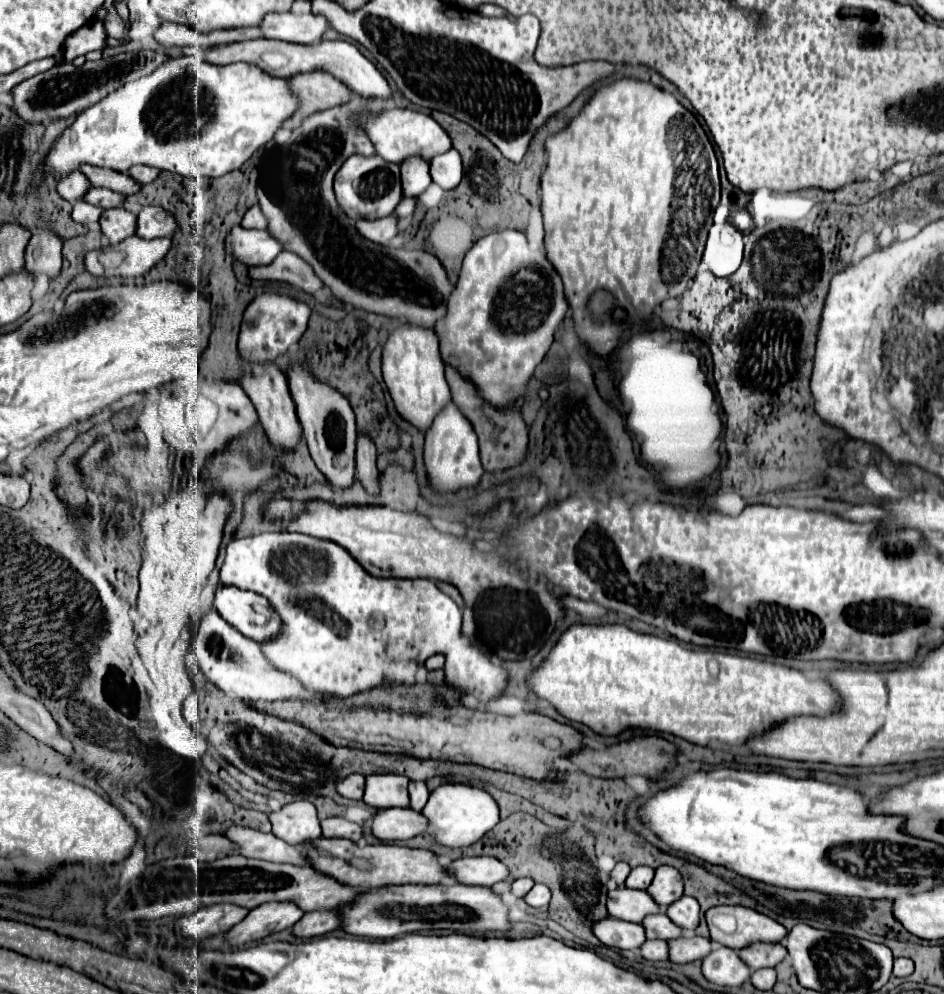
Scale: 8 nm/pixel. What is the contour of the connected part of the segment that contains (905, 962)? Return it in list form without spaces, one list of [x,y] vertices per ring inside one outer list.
[[[896,958],[894,960],[894,976],[906,978],[914,972],[914,962],[910,958]]]

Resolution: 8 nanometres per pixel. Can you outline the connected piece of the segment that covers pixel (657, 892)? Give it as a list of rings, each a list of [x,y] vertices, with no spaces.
[[[672,866],[656,868],[656,876],[648,886],[648,894],[652,896],[652,900],[656,900],[660,908],[670,906],[674,900],[682,896],[682,892],[684,892],[684,882],[676,868]]]

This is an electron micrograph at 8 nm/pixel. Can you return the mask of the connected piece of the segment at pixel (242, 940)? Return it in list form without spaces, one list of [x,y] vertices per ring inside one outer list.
[[[270,902],[248,912],[248,916],[226,932],[230,946],[242,946],[262,940],[270,934],[282,932],[294,926],[302,918],[302,910],[292,902]]]

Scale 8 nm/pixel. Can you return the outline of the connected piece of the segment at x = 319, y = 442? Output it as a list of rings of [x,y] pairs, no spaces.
[[[294,366],[288,370],[288,384],[290,394],[296,402],[296,414],[300,418],[304,440],[308,444],[310,456],[316,462],[318,470],[326,476],[332,486],[350,488],[354,484],[354,452],[356,452],[356,420],[348,400],[336,392],[334,388],[318,382],[306,372],[302,366]]]

